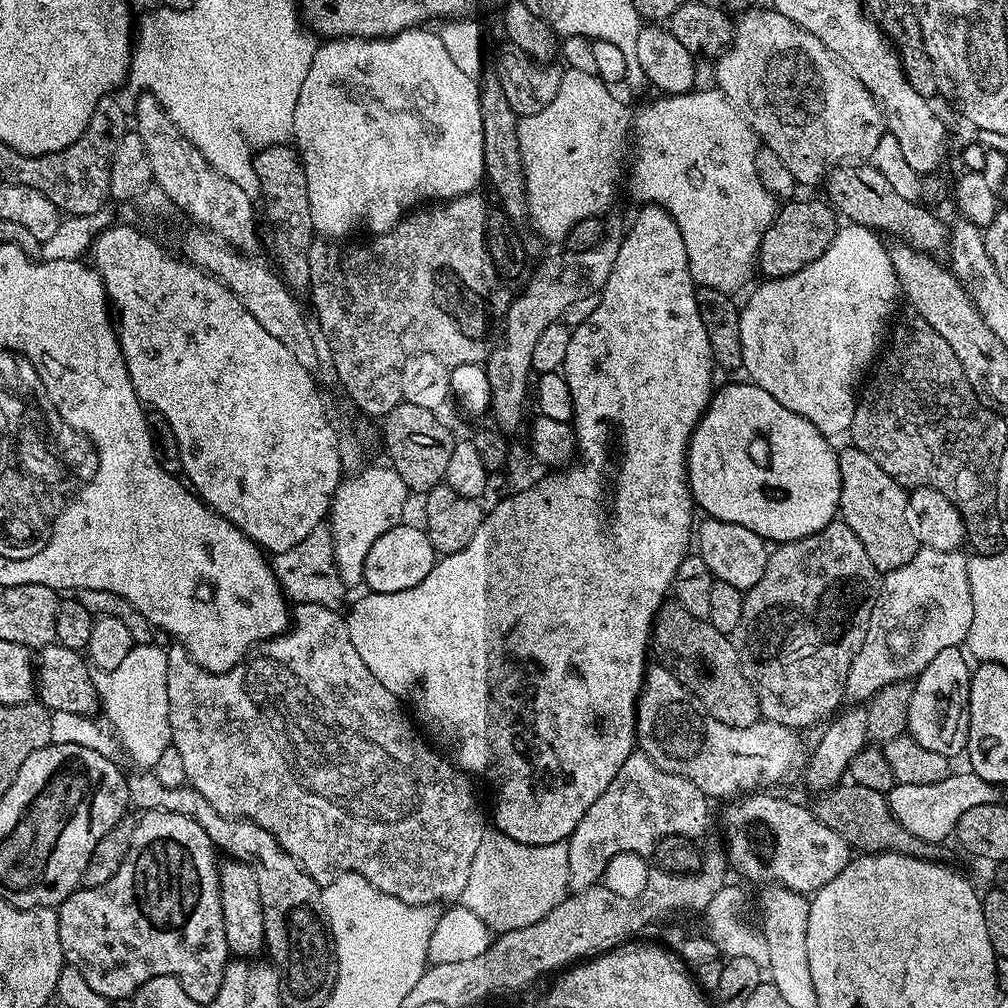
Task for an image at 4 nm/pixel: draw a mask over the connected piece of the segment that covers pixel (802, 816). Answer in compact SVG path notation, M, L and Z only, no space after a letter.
M748 794L737 799L724 812L724 824L728 827L728 848L726 856L731 867L736 868L740 876L745 876L752 884L759 886L779 886L795 892L814 894L826 882L834 882L842 870L854 859L852 845L842 838L830 826L818 822L815 811L811 807L803 808L792 800L783 800L780 796L760 796L764 794Z

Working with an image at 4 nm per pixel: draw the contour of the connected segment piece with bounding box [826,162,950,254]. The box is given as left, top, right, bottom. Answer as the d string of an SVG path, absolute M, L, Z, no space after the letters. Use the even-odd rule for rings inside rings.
M856 162L851 166L837 166L828 173L827 184L827 203L841 217L844 215L845 221L860 224L885 237L893 236L893 241L908 244L917 252L940 254L940 251L944 252L949 247L949 225L930 213L922 203L902 198L902 194L898 194L894 186L890 186L888 179L877 168L872 167L871 163Z

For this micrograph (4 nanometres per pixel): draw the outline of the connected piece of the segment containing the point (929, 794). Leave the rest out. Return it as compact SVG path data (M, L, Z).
M971 770L953 771L942 782L930 782L930 786L910 786L895 783L887 793L888 805L901 828L910 830L916 838L922 838L931 844L943 845L944 839L956 831L958 818L974 806L1001 803L1001 789L997 785L978 778Z

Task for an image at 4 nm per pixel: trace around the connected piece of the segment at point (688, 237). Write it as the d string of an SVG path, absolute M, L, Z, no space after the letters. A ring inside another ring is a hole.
M691 90L680 95L661 95L658 98L661 100L646 105L637 114L636 161L633 162L632 173L628 176L628 188L632 191L634 199L641 200L639 202L641 205L657 204L660 208L666 209L670 218L674 218L674 222L678 222L678 230L682 230L682 242L686 242L686 258L690 266L693 284L702 288L713 288L719 292L736 294L736 291L747 282L752 268L754 272L754 265L757 263L760 254L760 243L764 237L764 232L772 225L772 219L776 216L778 201L762 186L762 182L758 182L758 174L754 170L754 154L758 144L754 139L752 128L744 121L742 114L738 114L738 110L734 110L734 106L730 106L730 102L719 90L711 90L712 92L698 91Z

